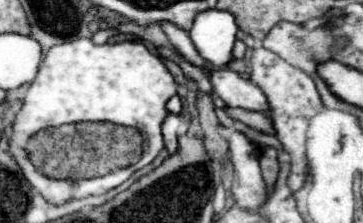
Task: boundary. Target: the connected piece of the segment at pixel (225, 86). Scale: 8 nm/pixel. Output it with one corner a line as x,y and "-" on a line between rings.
229,67
209,71
213,91
231,107
239,105
251,111
265,111
265,95
257,85
251,85
243,75

